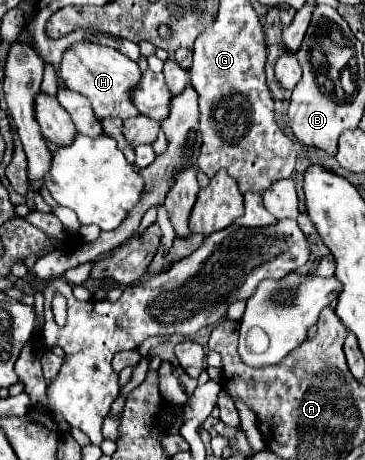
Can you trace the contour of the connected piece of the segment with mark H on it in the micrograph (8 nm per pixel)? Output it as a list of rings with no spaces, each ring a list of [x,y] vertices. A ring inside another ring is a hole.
[[[80,42],[74,44],[62,58],[60,64],[60,76],[66,82],[66,88],[86,96],[96,112],[96,116],[102,118],[132,118],[140,112],[132,104],[132,90],[140,84],[142,72],[136,62],[126,58],[114,48],[98,46],[92,42]]]

